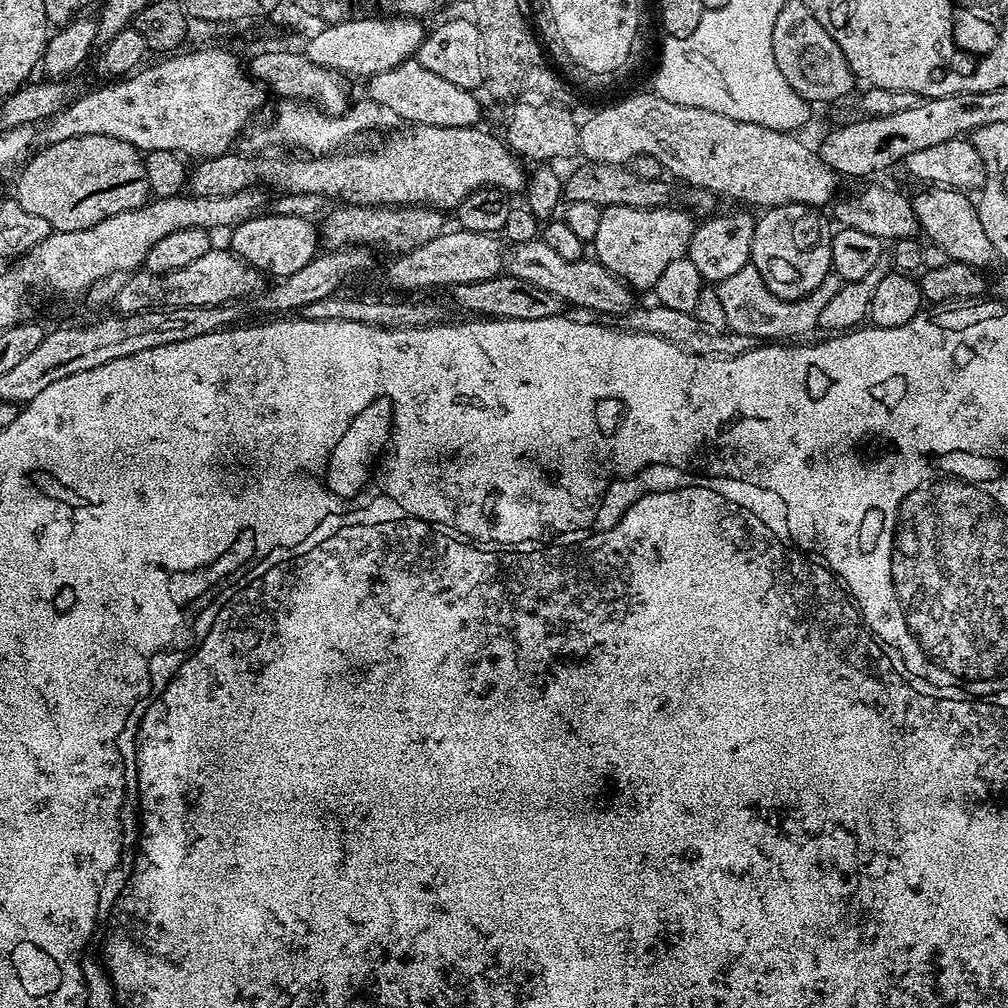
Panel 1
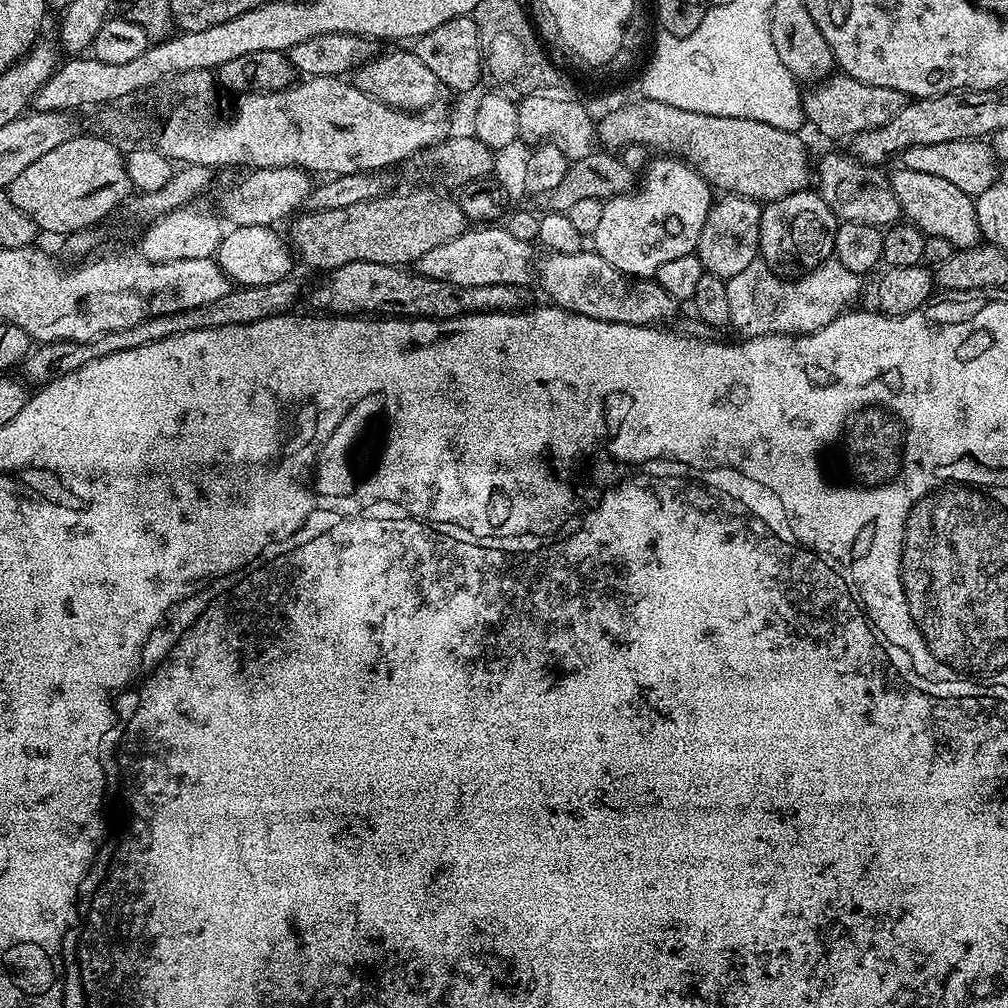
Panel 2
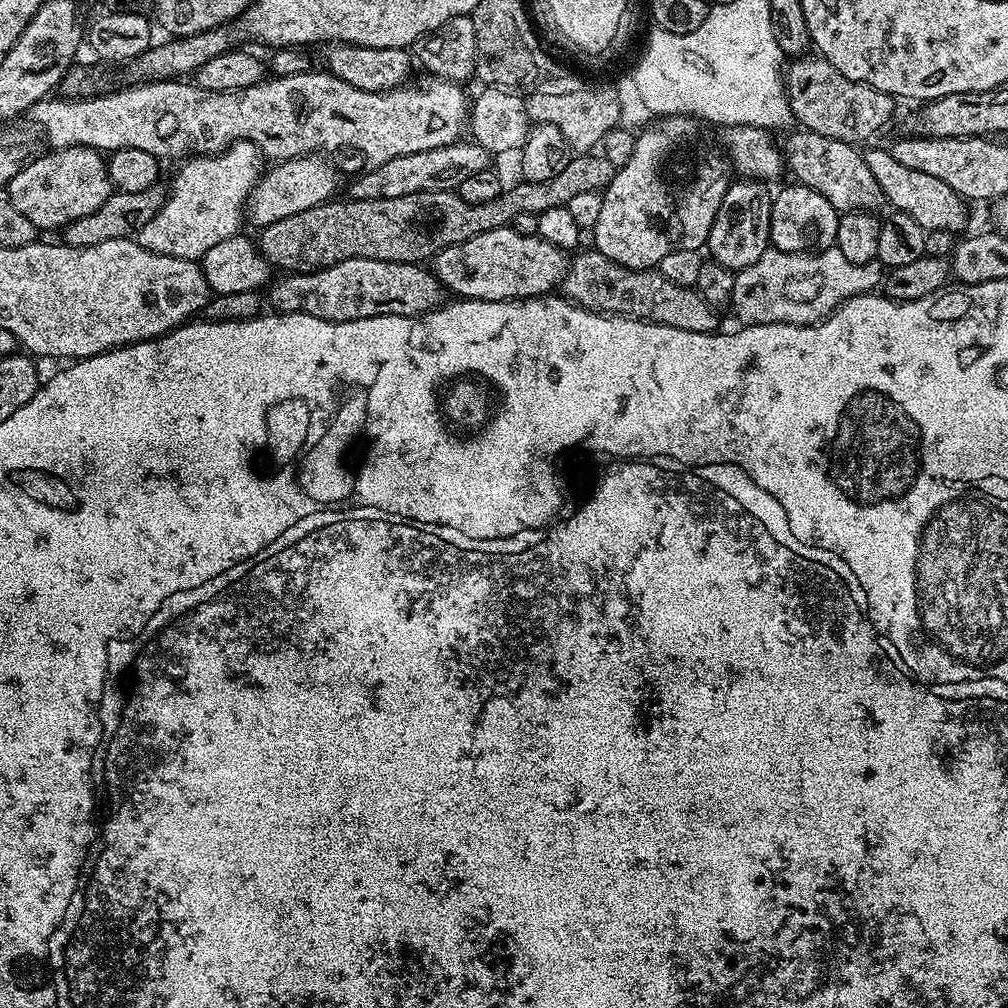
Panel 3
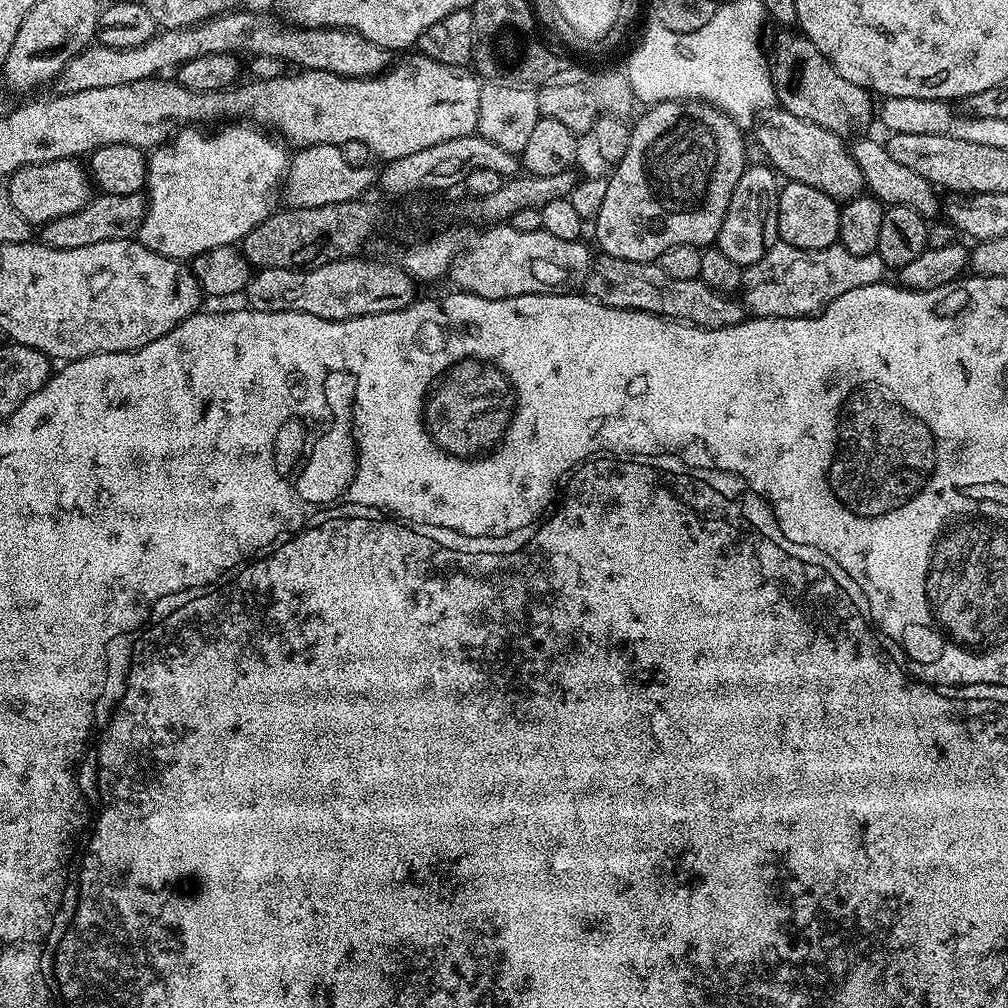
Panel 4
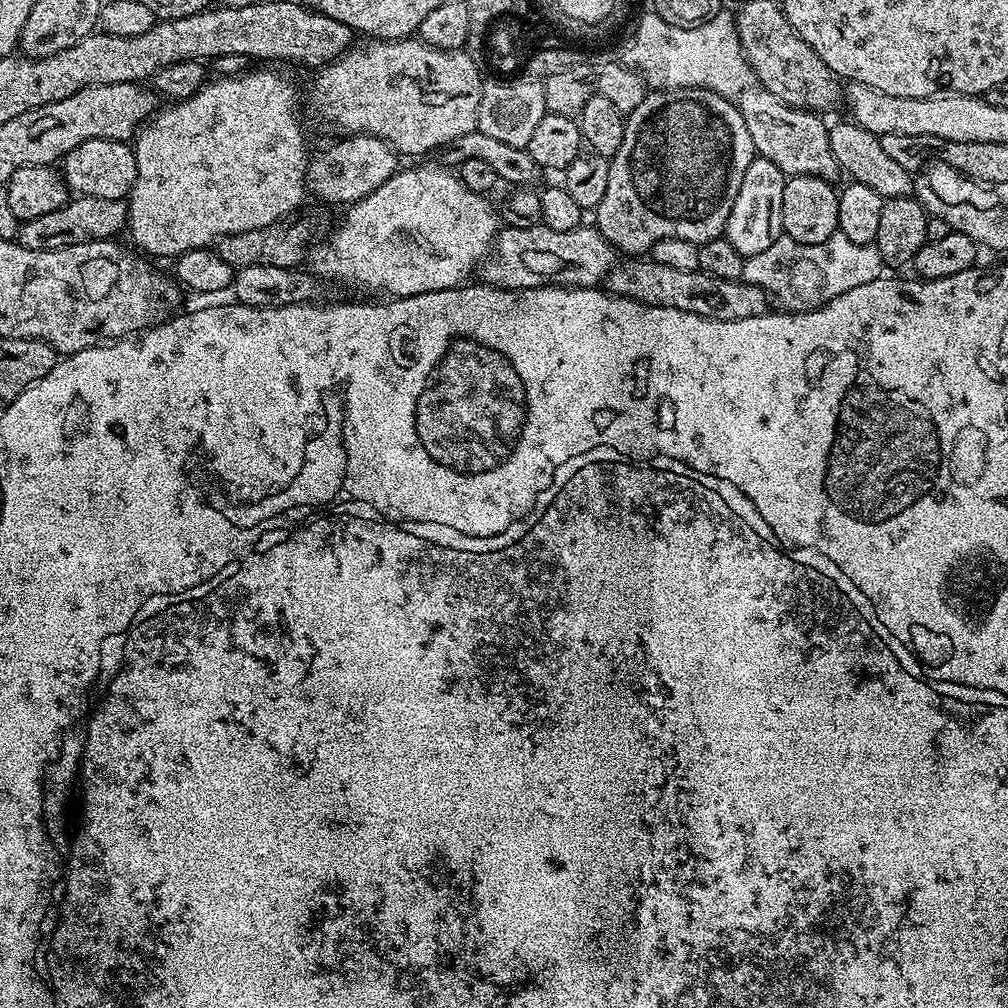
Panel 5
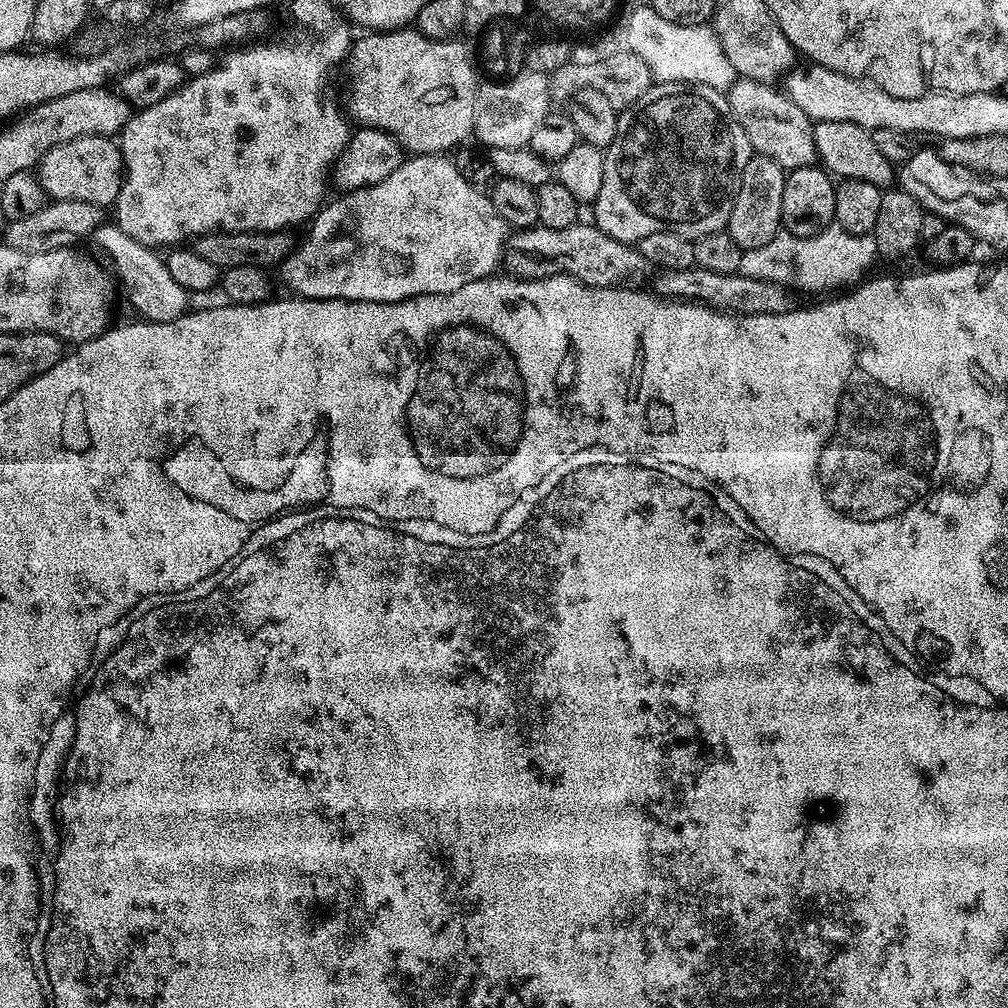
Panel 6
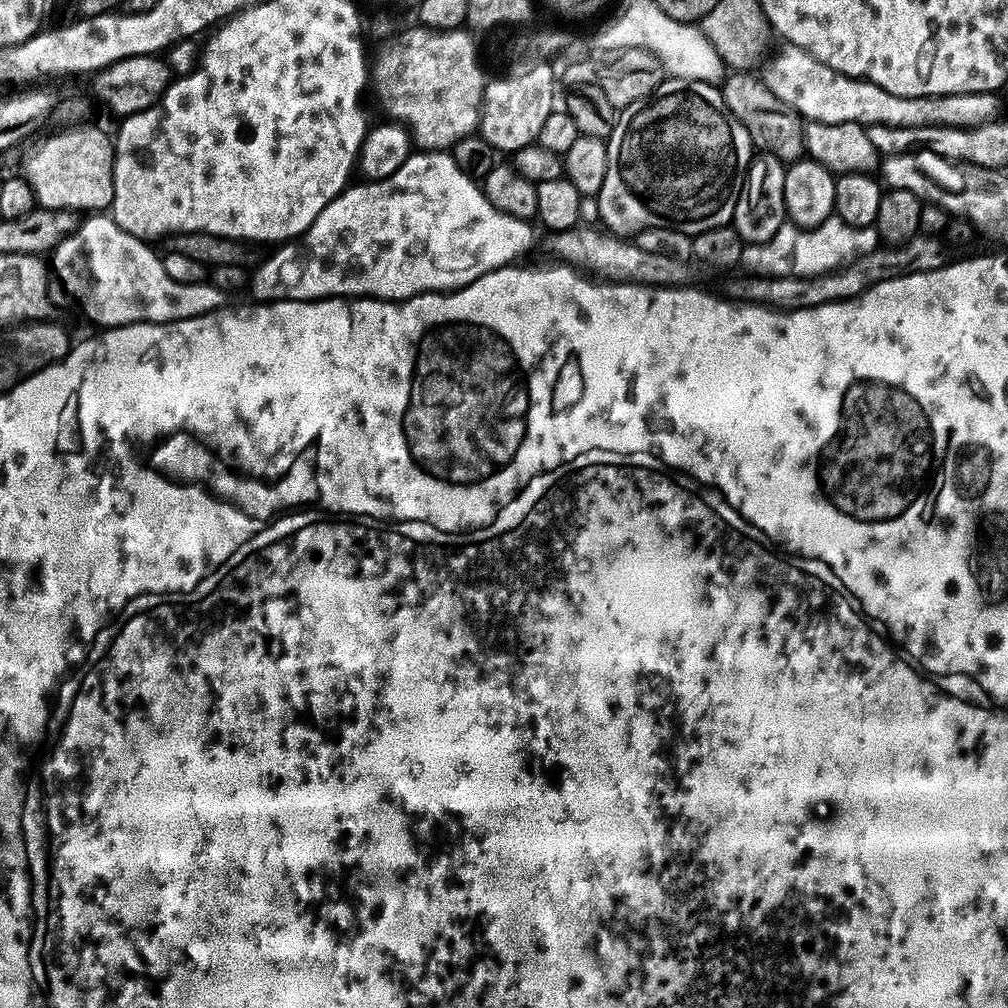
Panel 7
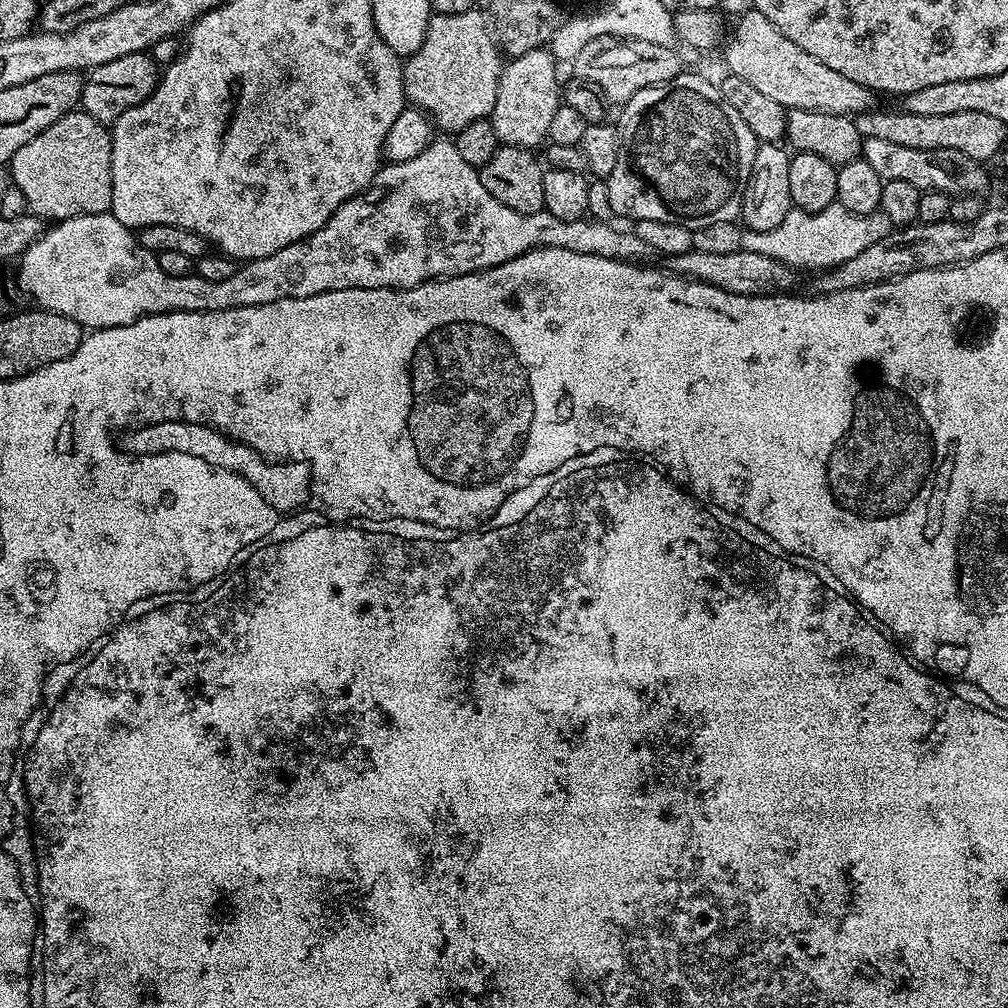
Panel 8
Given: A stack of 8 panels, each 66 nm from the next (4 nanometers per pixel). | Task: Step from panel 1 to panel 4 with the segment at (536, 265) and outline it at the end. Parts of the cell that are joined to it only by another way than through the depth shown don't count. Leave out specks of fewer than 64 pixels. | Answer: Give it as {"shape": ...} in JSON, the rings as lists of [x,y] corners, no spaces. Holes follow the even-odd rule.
{"shape":[[[597,255],[582,288],[590,299],[602,306],[649,312],[668,320],[683,320],[699,328],[729,328],[746,319],[746,309],[739,299],[706,286],[706,282],[698,278],[670,278],[656,262],[626,262],[626,258]]]}

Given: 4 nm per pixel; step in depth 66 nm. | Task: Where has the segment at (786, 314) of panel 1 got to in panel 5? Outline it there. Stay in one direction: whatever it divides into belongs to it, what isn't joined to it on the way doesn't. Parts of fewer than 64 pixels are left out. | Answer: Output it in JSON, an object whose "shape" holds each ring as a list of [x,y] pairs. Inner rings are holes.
{"shape":[[[780,234],[768,249],[745,259],[742,278],[767,292],[777,309],[809,312],[846,294],[846,290],[854,290],[854,286],[877,279],[880,268],[882,261],[875,243],[855,244],[837,234],[825,244],[799,244]],[[832,264],[836,269],[832,269]]]}

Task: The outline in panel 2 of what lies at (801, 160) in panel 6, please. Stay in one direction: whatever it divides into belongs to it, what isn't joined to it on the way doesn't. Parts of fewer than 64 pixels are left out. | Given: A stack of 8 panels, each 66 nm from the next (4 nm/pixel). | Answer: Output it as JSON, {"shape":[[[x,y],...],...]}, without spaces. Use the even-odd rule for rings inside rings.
{"shape":[[[828,152],[820,161],[815,161],[814,184],[837,221],[862,222],[883,230],[897,223],[902,213],[889,177],[880,172],[883,171],[879,167],[864,164],[851,154],[839,156],[836,152]]]}

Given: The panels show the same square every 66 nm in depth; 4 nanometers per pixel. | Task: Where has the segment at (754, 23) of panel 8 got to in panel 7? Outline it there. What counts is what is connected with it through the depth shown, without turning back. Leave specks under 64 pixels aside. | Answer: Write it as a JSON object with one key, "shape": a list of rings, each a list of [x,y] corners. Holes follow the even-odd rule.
{"shape":[[[790,43],[764,68],[762,82],[786,106],[790,106],[808,122],[854,122],[855,124],[882,124],[884,126],[930,126],[941,124],[947,128],[973,128],[979,124],[989,124],[1001,114],[997,97],[991,92],[974,94],[954,94],[953,96],[923,96],[922,98],[902,98],[874,86],[869,80],[850,78],[830,70],[818,62],[806,50]]]}

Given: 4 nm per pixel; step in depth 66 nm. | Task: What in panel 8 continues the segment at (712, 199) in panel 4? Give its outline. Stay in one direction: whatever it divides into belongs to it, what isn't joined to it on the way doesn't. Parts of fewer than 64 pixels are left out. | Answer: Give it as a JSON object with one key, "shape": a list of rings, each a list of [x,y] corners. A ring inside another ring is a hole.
{"shape":[[[684,70],[664,84],[638,90],[621,112],[624,113],[618,123],[618,162],[614,162],[614,170],[606,177],[608,204],[618,215],[629,216],[632,222],[674,222],[690,229],[739,217],[758,141],[750,126],[742,122],[738,110],[722,98],[715,83]]]}

